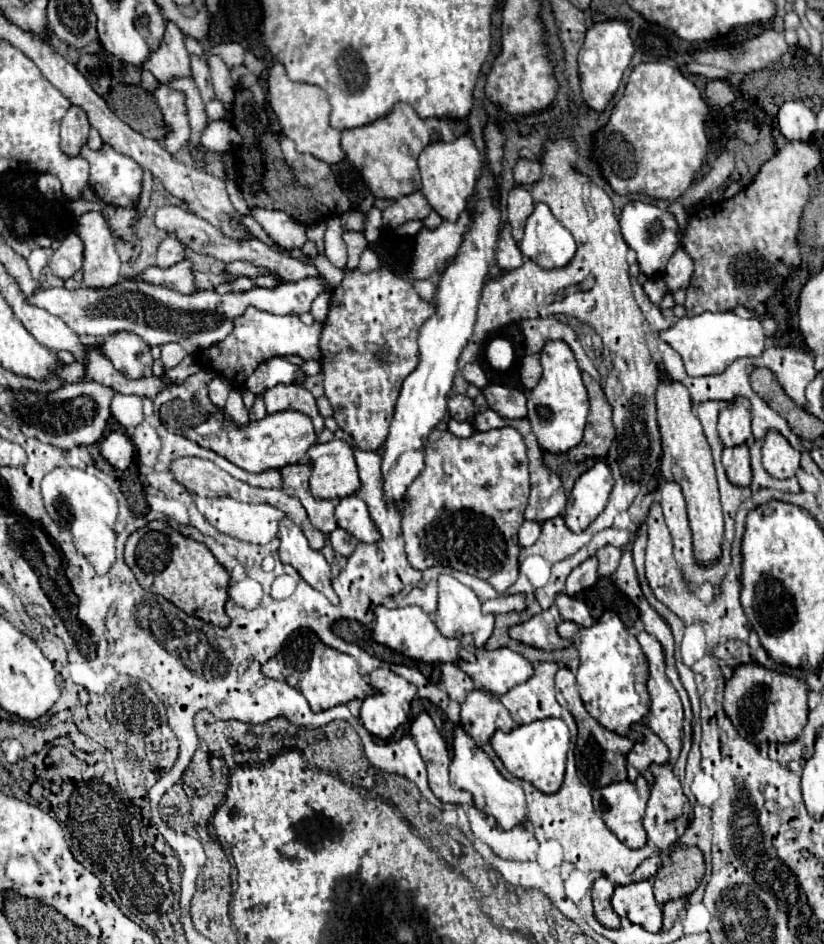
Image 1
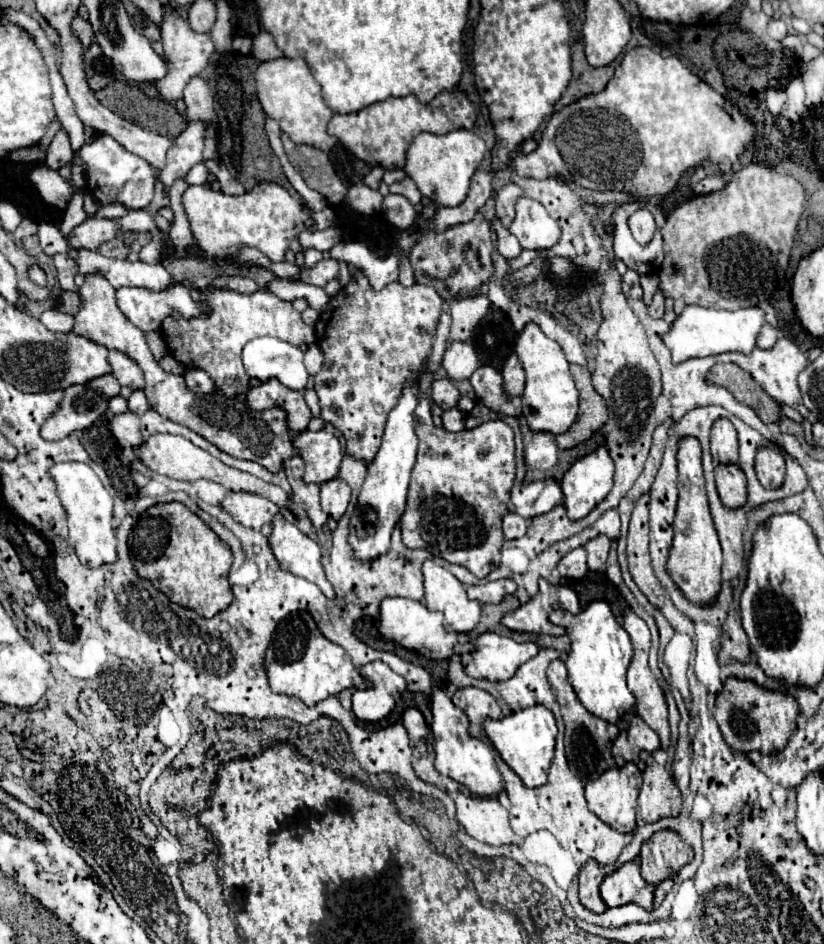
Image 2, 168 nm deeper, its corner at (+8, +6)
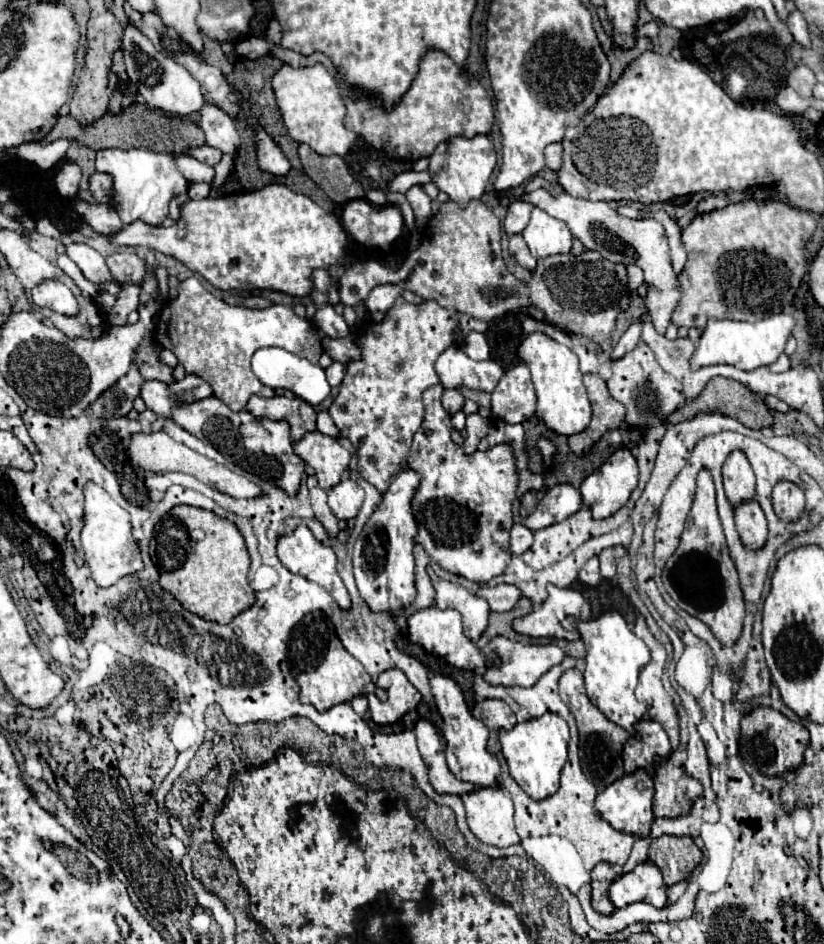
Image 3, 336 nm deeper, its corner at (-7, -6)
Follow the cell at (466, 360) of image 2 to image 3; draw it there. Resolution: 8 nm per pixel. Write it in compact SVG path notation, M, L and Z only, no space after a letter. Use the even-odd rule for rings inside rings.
M469 332L465 338L463 338L463 344L461 344L463 352L467 356L471 356L473 360L487 360L489 358L489 346L487 346L487 340L485 340L485 334L481 332Z

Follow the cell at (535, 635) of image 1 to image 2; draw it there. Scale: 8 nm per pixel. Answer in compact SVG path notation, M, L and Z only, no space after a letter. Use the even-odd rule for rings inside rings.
M541 578L539 580L539 591L534 598L530 598L530 602L522 604L518 610L506 614L502 618L502 624L510 630L516 632L528 632L528 634L550 634L550 636L558 636L564 634L562 628L550 624L548 614L552 610L557 609L552 606L552 594L554 594L554 586L566 586L564 584L551 584L547 580Z

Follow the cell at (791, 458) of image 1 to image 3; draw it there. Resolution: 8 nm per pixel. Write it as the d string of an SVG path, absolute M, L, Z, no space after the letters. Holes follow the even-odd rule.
M779 482L773 488L773 510L781 520L795 522L803 514L805 496L803 490L791 482Z

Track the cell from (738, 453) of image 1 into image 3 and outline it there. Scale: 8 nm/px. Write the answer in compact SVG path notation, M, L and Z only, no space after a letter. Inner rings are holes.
M755 500L741 504L735 508L735 524L737 532L741 536L741 542L749 550L759 550L767 542L767 520L763 516L763 510Z

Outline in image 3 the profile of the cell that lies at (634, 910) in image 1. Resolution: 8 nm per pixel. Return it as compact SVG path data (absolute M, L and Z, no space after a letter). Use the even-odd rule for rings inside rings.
M643 862L635 866L631 872L611 882L609 898L617 908L623 908L623 904L633 904L639 900L647 900L655 908L663 908L667 904L665 888L667 886L661 878L659 868L651 862Z

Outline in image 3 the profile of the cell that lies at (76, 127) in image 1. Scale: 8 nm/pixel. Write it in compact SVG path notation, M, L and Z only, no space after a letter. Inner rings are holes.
M67 162L67 164L59 170L59 174L57 174L57 178L55 178L55 186L57 186L57 190L59 190L61 196L73 198L73 196L77 196L79 180L81 180L81 170L79 170L79 166L73 164L73 162Z

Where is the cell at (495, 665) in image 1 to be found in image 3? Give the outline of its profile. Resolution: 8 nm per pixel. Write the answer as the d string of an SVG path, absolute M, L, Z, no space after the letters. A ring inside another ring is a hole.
M495 636L489 644L487 650L493 650L499 654L501 658L501 666L499 668L489 668L485 672L485 680L489 684L495 686L533 686L545 672L549 672L553 666L561 664L561 660L567 656L559 646L555 644L547 644L547 646L537 646L537 644L521 644L515 640L509 640L505 636Z

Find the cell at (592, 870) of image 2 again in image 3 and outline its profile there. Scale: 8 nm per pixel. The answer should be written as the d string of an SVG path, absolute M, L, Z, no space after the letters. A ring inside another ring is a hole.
M599 862L591 870L591 904L601 914L611 914L615 906L609 900L609 884L619 876L619 870L607 862Z

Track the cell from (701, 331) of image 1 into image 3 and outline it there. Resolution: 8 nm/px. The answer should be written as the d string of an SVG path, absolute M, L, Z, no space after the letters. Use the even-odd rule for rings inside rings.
M773 314L757 322L737 322L737 320L709 320L697 350L691 358L691 368L703 368L713 364L731 364L741 370L755 370L759 366L773 364L781 354L783 348L795 328L795 318L791 314Z

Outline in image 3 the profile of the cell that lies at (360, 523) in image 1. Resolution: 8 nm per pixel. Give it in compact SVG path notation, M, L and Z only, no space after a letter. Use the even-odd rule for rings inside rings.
M349 476L327 490L327 504L339 520L351 520L357 516L363 504L363 488Z

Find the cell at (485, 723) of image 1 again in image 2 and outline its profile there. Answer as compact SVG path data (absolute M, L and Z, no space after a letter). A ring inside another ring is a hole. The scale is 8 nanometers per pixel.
M460 688L460 690L456 690L452 702L468 716L468 720L470 720L468 732L474 738L480 738L484 734L482 722L486 718L492 718L492 720L504 718L496 698L480 688Z

